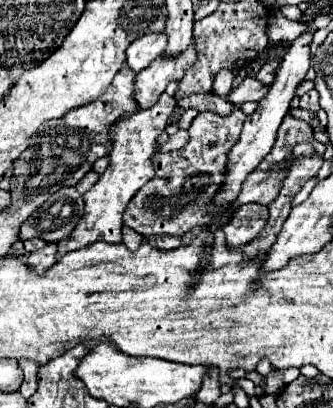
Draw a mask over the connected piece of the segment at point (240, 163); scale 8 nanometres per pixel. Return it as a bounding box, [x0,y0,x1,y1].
[213,20,313,212]

